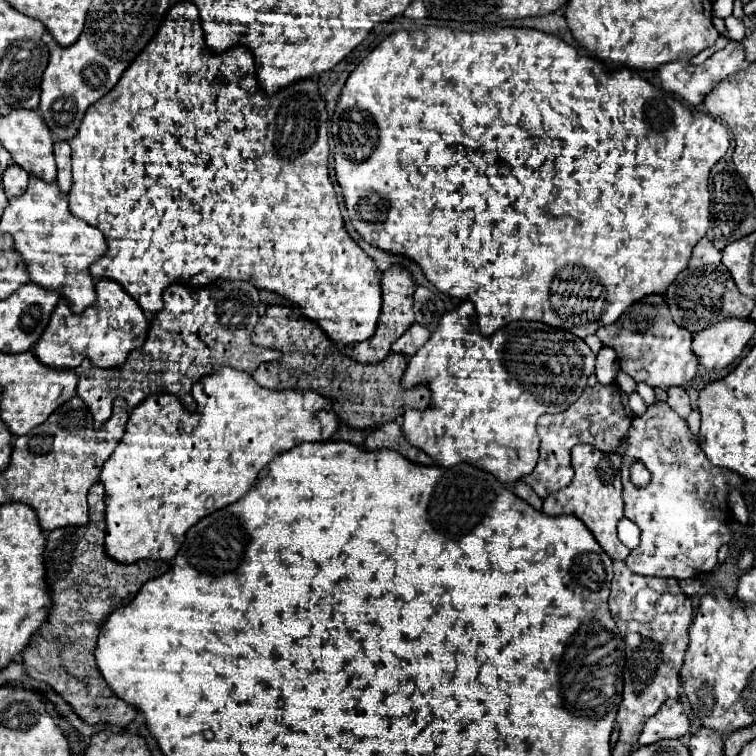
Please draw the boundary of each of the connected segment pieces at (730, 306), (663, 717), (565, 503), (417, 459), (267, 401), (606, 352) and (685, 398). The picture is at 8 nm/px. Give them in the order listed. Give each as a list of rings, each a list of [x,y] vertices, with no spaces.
[[[719,263],[719,265],[707,265],[703,269],[685,269],[675,283],[667,289],[667,297],[665,297],[671,317],[675,319],[675,323],[687,331],[691,331],[693,335],[703,331],[705,327],[711,327],[723,319],[729,317],[741,317],[747,319],[751,309],[753,309],[753,299],[739,295],[739,289],[733,281],[733,277],[727,273],[727,269]]]
[[[675,703],[673,707],[663,705],[657,715],[651,715],[639,735],[639,745],[651,745],[659,739],[679,739],[687,743],[687,731],[689,731],[689,717],[685,715],[685,705]]]
[[[577,445],[571,451],[571,467],[575,469],[575,477],[573,481],[557,491],[551,493],[545,501],[543,501],[543,513],[557,517],[557,515],[573,515],[577,519],[581,519],[585,523],[585,527],[593,533],[595,541],[601,545],[601,549],[613,559],[613,561],[625,561],[629,555],[629,549],[617,539],[617,521],[623,517],[623,497],[621,497],[621,455],[619,453],[603,453],[591,445]]]
[[[395,421],[385,423],[385,425],[377,427],[377,429],[373,429],[367,435],[367,439],[365,439],[365,449],[367,451],[393,449],[399,455],[403,455],[405,459],[409,459],[411,463],[417,463],[417,465],[433,465],[433,459],[427,453],[423,453],[421,449],[415,449],[413,445],[407,443],[407,439],[401,433],[399,423],[395,423]]]
[[[223,367],[219,369],[215,375],[207,375],[201,381],[197,381],[193,385],[193,397],[197,401],[197,411],[189,413],[183,409],[183,405],[179,403],[179,399],[175,395],[149,395],[141,405],[137,405],[127,421],[125,427],[125,435],[121,437],[119,445],[115,447],[115,451],[111,453],[111,457],[103,463],[99,481],[105,487],[105,547],[107,547],[107,555],[111,555],[111,559],[115,559],[117,563],[137,563],[141,559],[161,559],[161,561],[171,561],[183,539],[185,533],[203,517],[207,517],[209,513],[223,509],[231,503],[235,503],[241,495],[245,495],[249,491],[249,487],[255,483],[259,471],[279,453],[291,451],[295,445],[299,443],[317,443],[317,441],[327,441],[337,425],[339,425],[339,417],[333,413],[331,409],[331,401],[323,399],[323,395],[315,395],[315,391],[271,391],[265,387],[259,387],[255,383],[255,379],[245,373],[245,371],[237,371],[231,367]]]
[[[601,347],[599,355],[597,355],[597,363],[595,363],[597,371],[597,381],[601,385],[611,385],[615,383],[615,375],[619,373],[619,361],[617,361],[617,353],[611,347]]]
[[[671,387],[671,391],[667,389],[667,395],[669,395],[669,401],[667,405],[677,413],[681,415],[681,419],[687,419],[687,415],[691,413],[691,403],[689,403],[689,395],[683,387]]]

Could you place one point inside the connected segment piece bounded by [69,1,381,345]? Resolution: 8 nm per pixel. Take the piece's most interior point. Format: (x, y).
(194, 175)

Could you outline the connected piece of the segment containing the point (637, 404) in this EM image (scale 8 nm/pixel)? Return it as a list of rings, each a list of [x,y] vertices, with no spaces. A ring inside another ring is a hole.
[[[635,392],[632,393],[628,399],[628,405],[631,408],[633,414],[635,416],[642,416],[645,413],[647,406],[640,395]]]

